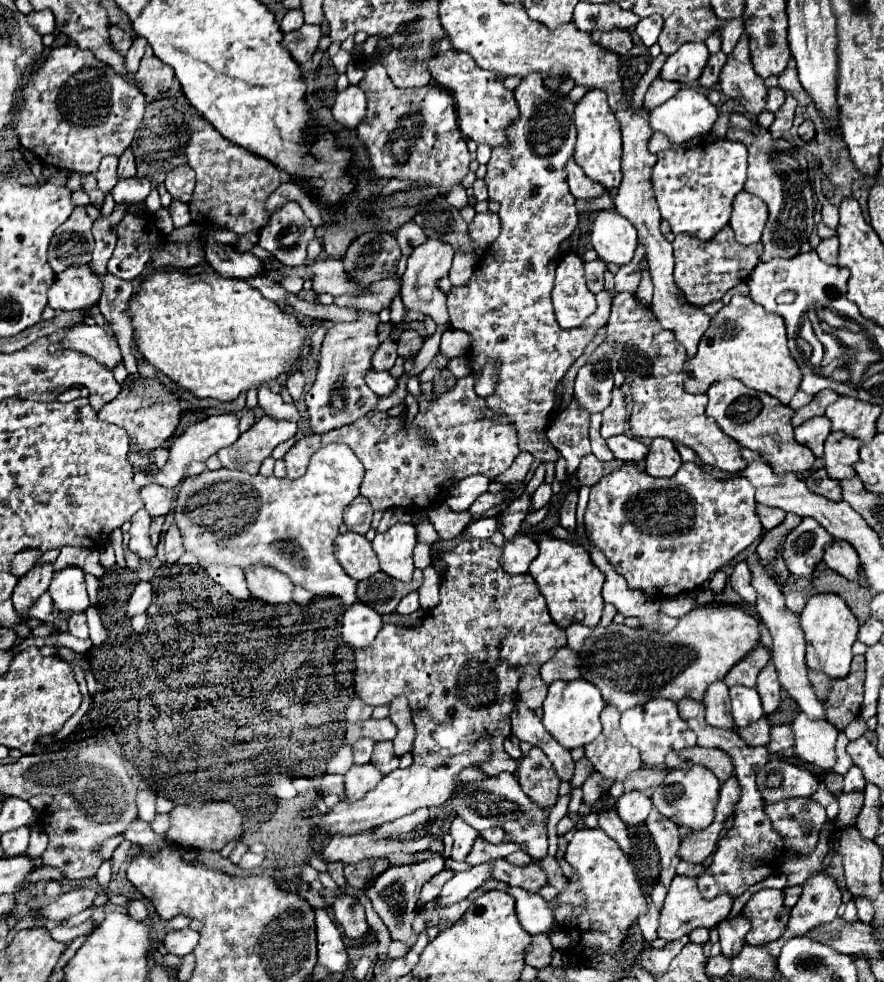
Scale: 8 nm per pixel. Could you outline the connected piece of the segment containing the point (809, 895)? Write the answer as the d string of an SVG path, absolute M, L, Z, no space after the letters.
M816 873L804 883L804 891L796 903L796 907L790 911L790 921L788 921L788 933L780 937L780 941L772 941L768 945L768 951L778 959L780 949L784 941L804 935L810 929L834 921L838 915L838 907L842 903L842 893L832 877L826 873Z

